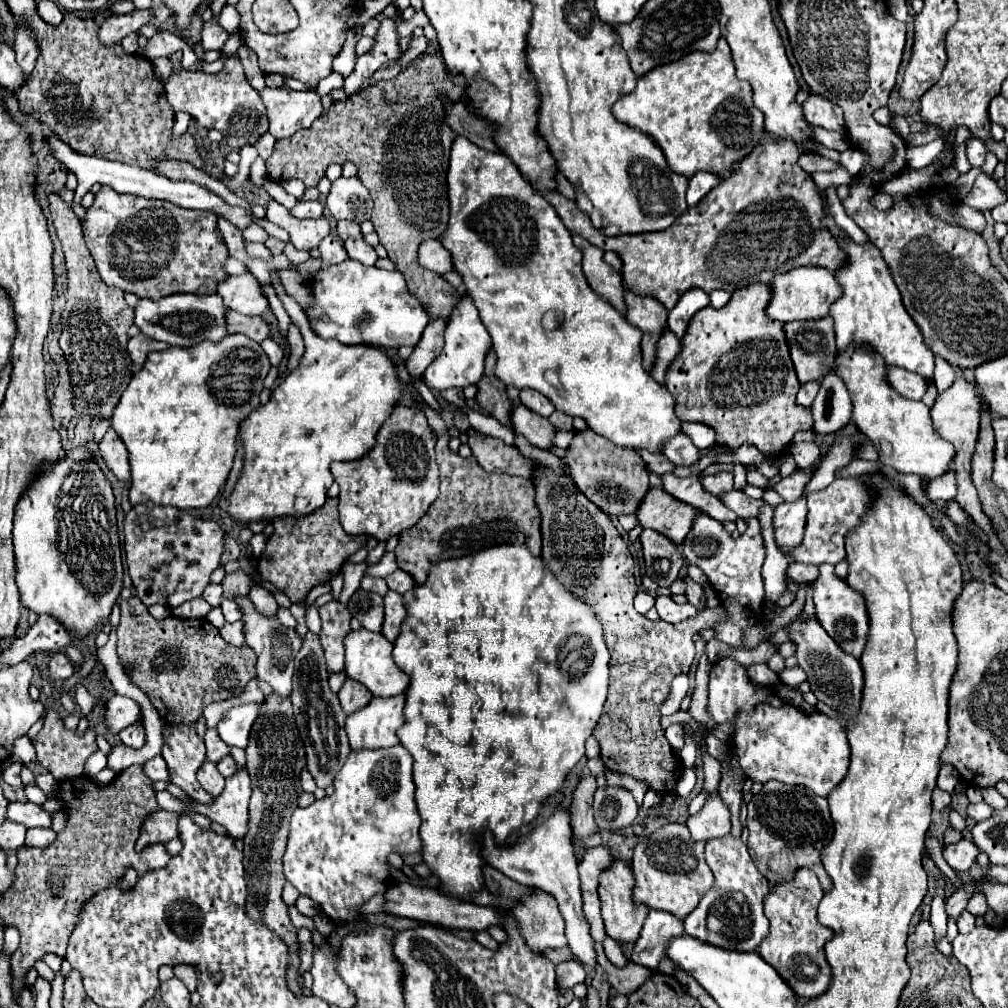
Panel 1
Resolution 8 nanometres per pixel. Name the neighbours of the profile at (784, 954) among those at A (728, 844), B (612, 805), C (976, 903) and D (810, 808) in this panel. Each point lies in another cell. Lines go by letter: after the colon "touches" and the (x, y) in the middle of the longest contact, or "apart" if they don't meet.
A: touches (766, 917)
B: apart
C: apart
D: touches (800, 868)

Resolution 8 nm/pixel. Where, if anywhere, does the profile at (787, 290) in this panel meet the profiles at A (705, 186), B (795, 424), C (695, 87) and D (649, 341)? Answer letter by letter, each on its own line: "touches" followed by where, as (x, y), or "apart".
A: apart
B: touches (767, 305)
C: apart
D: apart

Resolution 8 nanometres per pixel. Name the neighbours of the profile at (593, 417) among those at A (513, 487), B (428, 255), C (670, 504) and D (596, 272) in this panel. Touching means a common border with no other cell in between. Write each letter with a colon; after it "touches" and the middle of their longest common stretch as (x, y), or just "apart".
A: apart
B: touches (448, 251)
C: apart
D: touches (587, 281)

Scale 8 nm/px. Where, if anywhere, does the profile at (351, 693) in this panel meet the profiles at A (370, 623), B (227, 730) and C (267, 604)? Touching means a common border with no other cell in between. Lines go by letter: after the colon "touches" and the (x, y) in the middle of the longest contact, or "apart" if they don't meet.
A: apart
B: apart
C: apart

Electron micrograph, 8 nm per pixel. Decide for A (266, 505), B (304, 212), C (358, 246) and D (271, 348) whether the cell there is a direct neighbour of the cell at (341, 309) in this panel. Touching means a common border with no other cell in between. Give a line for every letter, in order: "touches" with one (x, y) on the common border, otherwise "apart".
A: touches (335, 339)
B: apart
C: touches (361, 262)
D: apart

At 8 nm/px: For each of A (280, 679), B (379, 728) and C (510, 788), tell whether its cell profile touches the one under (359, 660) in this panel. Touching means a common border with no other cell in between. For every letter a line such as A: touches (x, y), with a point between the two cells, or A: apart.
A: apart
B: touches (388, 697)
C: touches (400, 668)

